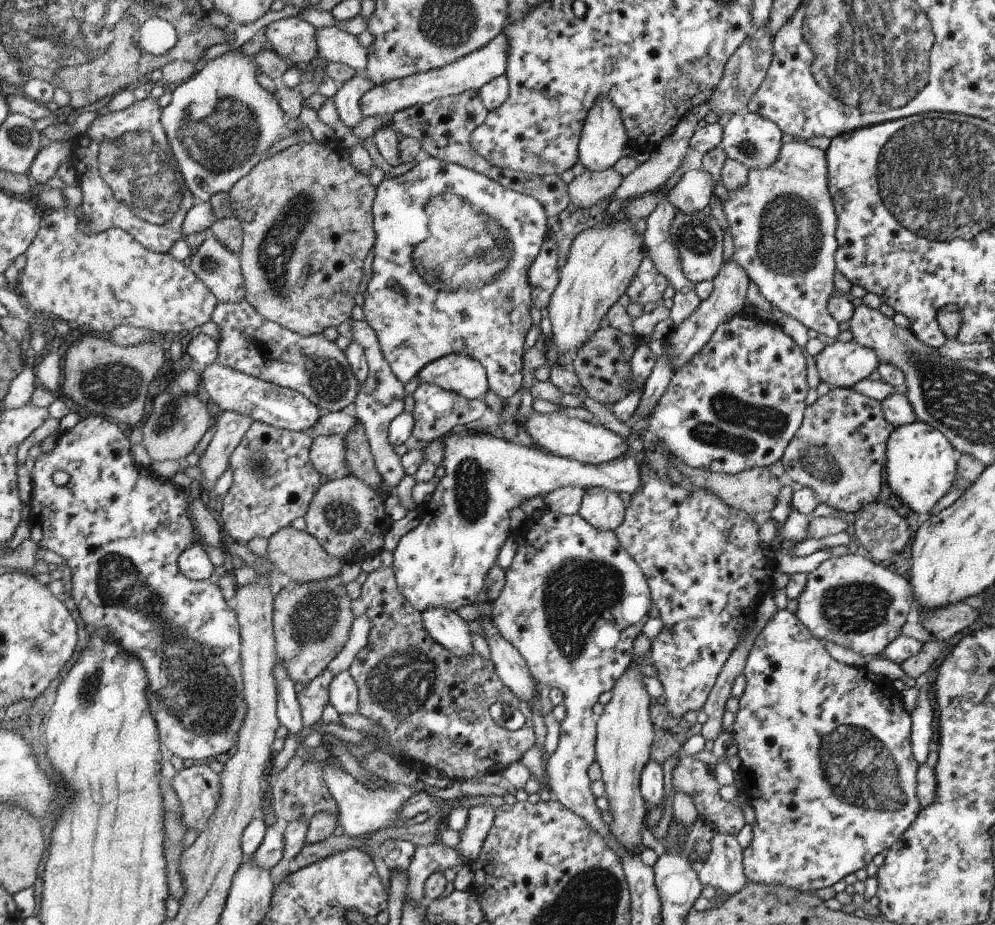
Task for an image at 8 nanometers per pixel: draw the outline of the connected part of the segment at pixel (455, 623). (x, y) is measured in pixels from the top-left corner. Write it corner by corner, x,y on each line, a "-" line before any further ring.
438,605
422,612
422,619
424,628
444,648
461,657
474,652
468,624
456,611

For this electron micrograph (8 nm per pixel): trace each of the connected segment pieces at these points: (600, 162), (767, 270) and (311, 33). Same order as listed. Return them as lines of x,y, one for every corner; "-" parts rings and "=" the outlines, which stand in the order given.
604,97
591,108
586,124
583,127
582,141
579,143
579,160
591,171
603,171
614,167
620,159
635,151
631,137
623,125
623,115
620,109
=
796,140
781,146
777,159
765,169
750,169
748,175
748,182
742,190
735,192
728,192
729,200
724,203
724,212
730,227
730,234
733,236
734,241
734,259
740,266
747,272
752,282
758,286
760,294
771,302
773,306
777,306
778,310
785,312
792,318
799,320
810,330
816,330
818,334
830,336
830,338
837,338
840,330
838,323
832,315
828,312
828,303
830,294
834,289
834,274
836,274
835,267
835,252
838,250
837,238
835,237
835,230
837,229
837,216
835,213
835,206
828,190
827,183
827,158
826,153
820,148
809,146
802,140
=
300,17
283,18
267,25
265,35
268,43
266,46
275,50
290,65
303,67
312,58
318,56
318,40
316,34
317,29
315,25
300,19

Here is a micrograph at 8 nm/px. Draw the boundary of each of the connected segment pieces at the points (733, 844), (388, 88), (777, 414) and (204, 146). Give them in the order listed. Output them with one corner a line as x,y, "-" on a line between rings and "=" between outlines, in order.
730,834
717,835
710,841
707,859
698,866
699,881
712,886
718,894
738,894
748,883
743,865
743,848
=
502,31
490,43
478,51
471,52
456,62
439,69
410,75
401,79
374,85
362,98
359,105
364,117
392,116
405,108
432,102
437,98
457,95
468,89
478,91
487,82
507,73
507,51
509,50
507,34
=
744,314
736,315
715,331
710,342
694,356
690,363
674,372
664,394
647,417
647,431
650,430
652,434
656,434
656,438
659,438
668,447
673,456
679,461
684,461
688,466
692,466
692,468
703,468
705,471
713,473
733,475
754,467
769,467
781,460
785,448
800,428
807,407
804,400
806,400
808,390
806,360
802,355
802,348
789,335
786,335
777,323
756,319
=
239,49
210,60
200,72
195,72
171,93
171,103
168,106
160,106
160,124
163,124
166,140
171,144
174,158
178,161
183,179
191,190
196,205
209,202
210,196
217,192
229,192
240,179
264,160
264,152
282,138
290,136
292,131
286,126
284,112
272,98
273,94
268,94
258,84
258,70
254,68
254,62
248,55
238,52

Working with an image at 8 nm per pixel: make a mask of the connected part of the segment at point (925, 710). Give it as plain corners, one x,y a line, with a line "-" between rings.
926,688
920,690
918,705
910,714
911,718
911,751
919,765
926,762
928,752
932,749
932,722
934,712
928,699

